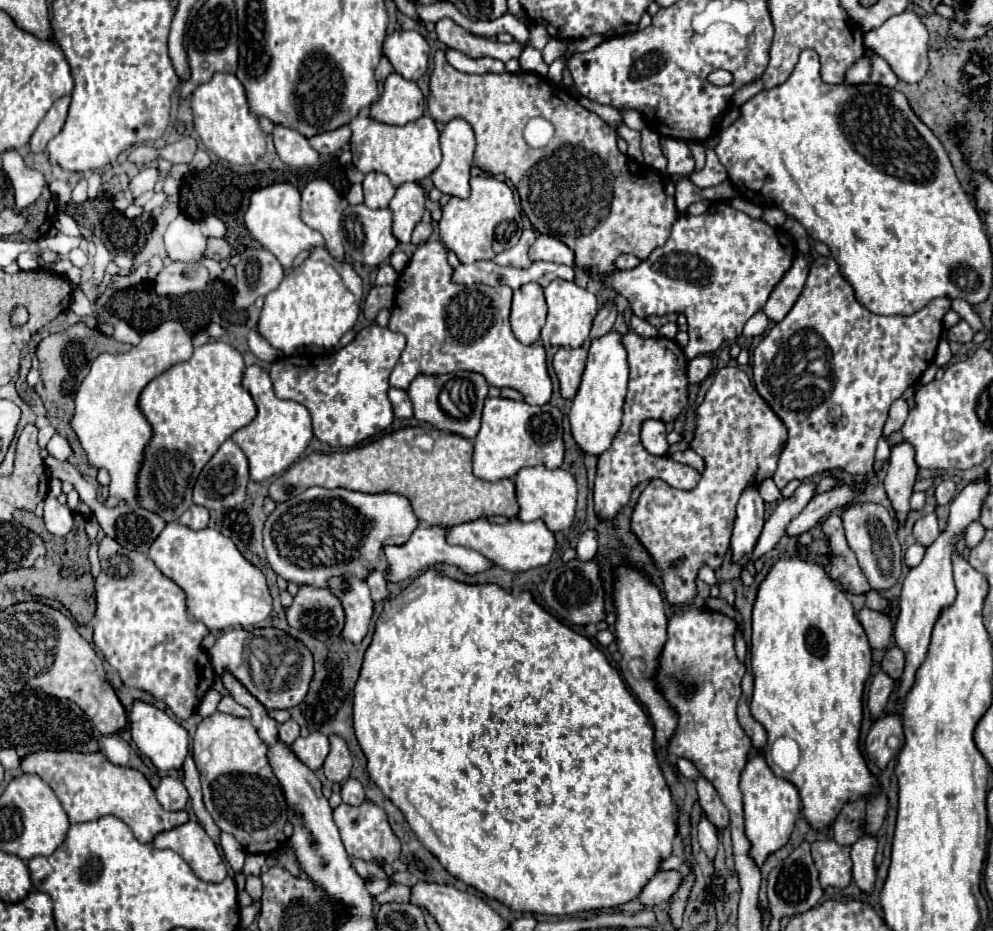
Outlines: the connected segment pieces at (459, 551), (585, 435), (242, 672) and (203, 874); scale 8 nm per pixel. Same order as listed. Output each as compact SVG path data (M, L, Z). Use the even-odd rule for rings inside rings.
M439 526L417 528L407 544L387 546L385 556L389 560L389 570L387 570L387 580L389 582L401 582L401 580L413 578L413 576L425 572L427 568L431 568L435 564L451 564L451 566L461 568L461 572L465 572L465 574L479 574L479 572L485 572L493 566L493 562L489 562L483 554L479 554L475 550L469 550L469 548L463 548L463 546L449 544L447 542L447 532Z
M611 330L603 338L591 340L581 386L577 390L577 396L573 398L571 412L569 412L573 438L583 448L583 452L599 456L601 452L605 452L611 446L611 442L621 426L621 418L623 418L627 376L629 376L627 350L621 344L621 334Z
M231 628L225 630L209 650L215 674L229 670L265 708L293 708L307 696L313 678L313 656L303 642L279 628Z
M185 822L173 830L157 834L153 846L177 852L203 882L223 882L227 876L225 862L219 856L215 842L199 822Z

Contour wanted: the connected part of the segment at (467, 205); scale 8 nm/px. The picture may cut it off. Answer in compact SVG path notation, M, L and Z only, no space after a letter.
M471 178L471 196L465 198L465 200L453 196L443 206L443 218L439 220L441 242L447 246L447 250L455 252L457 258L463 264L471 264L471 262L477 262L477 260L491 260L495 254L515 246L521 232L523 232L521 210L517 208L517 204L513 200L513 192L505 182L497 182L495 178Z

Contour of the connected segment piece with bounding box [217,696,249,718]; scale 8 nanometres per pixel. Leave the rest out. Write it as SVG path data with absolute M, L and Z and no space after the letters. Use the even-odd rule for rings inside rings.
M225 696L221 702L219 702L219 712L225 712L225 714L231 714L231 716L243 716L243 718L249 718L249 710L241 704L237 704L233 698Z

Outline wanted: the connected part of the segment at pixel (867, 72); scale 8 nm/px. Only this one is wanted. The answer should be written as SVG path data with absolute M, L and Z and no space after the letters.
M865 48L863 52L863 58L859 58L859 62L855 62L855 66L849 66L847 68L847 74L845 74L845 84L849 86L855 86L855 84L867 84L869 82L869 76L871 76L871 50Z

